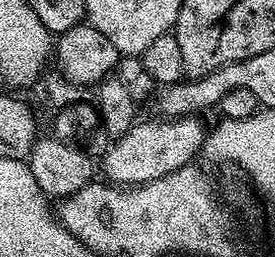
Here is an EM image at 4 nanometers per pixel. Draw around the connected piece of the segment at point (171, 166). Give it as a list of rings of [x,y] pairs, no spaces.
[[[200,116],[170,117],[157,121],[138,120],[127,131],[127,135],[116,138],[106,148],[103,158],[104,176],[118,187],[142,185],[144,181],[154,181],[168,173],[174,173],[190,164],[193,156],[202,152],[205,144],[207,125]]]

